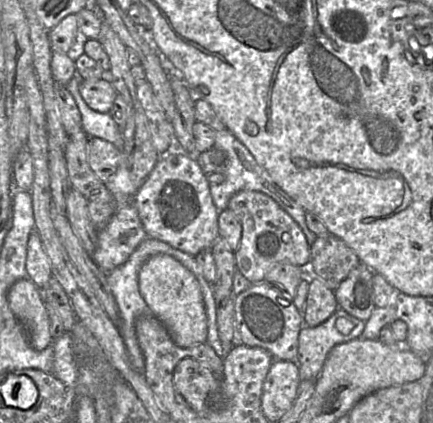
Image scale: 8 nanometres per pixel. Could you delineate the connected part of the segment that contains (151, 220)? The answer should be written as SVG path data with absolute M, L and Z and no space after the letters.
M174 149L159 157L155 167L134 196L143 228L148 237L160 240L189 255L211 249L219 236L216 209L207 175L194 157Z

